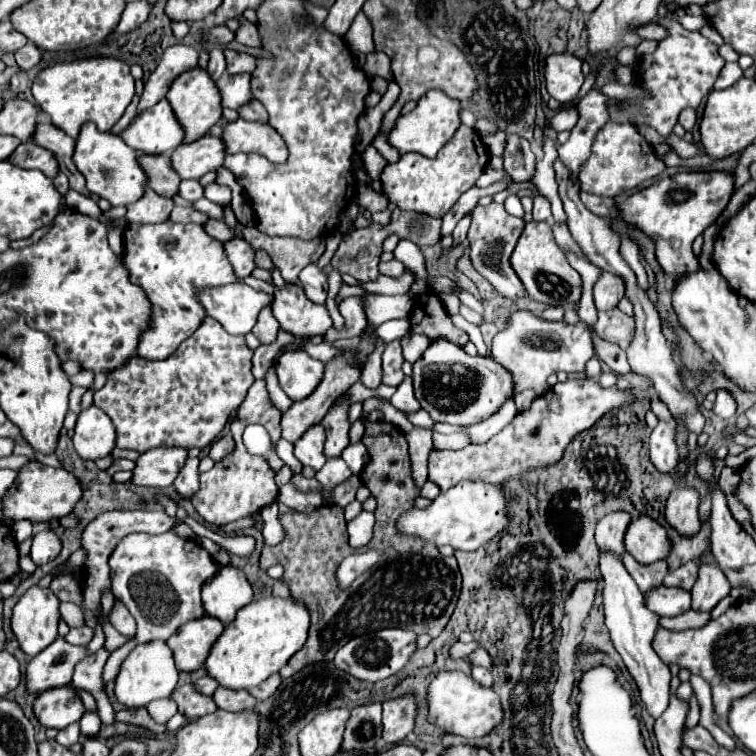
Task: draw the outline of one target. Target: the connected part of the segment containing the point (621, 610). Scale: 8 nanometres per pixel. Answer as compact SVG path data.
M601 550L599 566L601 566L603 582L605 582L603 608L605 608L605 624L609 628L611 642L613 642L615 650L619 652L619 656L623 658L629 674L635 678L639 692L641 692L641 700L647 704L649 714L653 718L659 718L669 704L669 680L671 680L669 668L661 662L661 658L657 658L657 654L651 648L651 638L653 638L655 630L659 628L659 624L657 624L659 616L653 614L651 610L645 610L643 594L639 592L637 584L625 570L621 556Z

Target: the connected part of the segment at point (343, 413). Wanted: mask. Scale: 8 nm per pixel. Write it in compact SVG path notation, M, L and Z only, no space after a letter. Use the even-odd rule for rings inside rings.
M347 404L329 410L323 418L323 426L327 430L325 440L325 458L337 458L349 446L349 422L347 422Z

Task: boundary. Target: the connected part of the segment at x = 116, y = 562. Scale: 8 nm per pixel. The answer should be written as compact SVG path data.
M175 530L159 536L131 534L129 538L123 538L121 544L117 544L117 550L113 550L109 566L113 570L113 594L137 620L137 634L135 640L129 640L109 656L103 668L103 684L115 680L121 662L135 648L135 644L145 644L155 638L167 640L185 622L201 618L205 614L201 586L219 570L215 558L197 540L179 538Z

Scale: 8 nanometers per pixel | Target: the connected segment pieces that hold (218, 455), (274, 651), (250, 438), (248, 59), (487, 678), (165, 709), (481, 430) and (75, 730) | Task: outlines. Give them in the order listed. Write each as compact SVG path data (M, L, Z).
M225 432L221 438L217 438L213 444L211 444L211 450L209 450L209 456L219 462L221 458L225 458L225 454L229 454L229 450L233 450L233 438L229 432Z
M261 598L241 608L231 624L225 626L223 634L215 640L213 650L205 658L203 666L207 676L217 680L219 686L229 690L247 690L261 684L271 674L279 672L289 658L301 650L309 630L309 614L305 606L293 602L293 598Z
M249 424L243 432L243 443L250 454L257 454L263 458L273 458L271 468L279 470L283 466L283 460L277 456L271 438L267 430L261 424Z
M225 50L227 58L227 74L251 74L255 70L255 56L237 52L237 50Z
M471 666L473 668L473 672L471 672L471 676L473 676L473 680L477 680L481 686L485 686L485 688L491 688L491 684L493 684L493 676L491 676L491 672L487 670L487 668L481 668L481 666Z
M161 698L161 700L149 702L147 712L149 712L149 716L151 716L155 722L165 724L173 714L177 714L177 706L173 706L173 700L171 700L171 698Z
M509 399L487 420L479 422L479 424L473 424L467 428L467 436L471 440L471 444L485 444L491 436L495 436L501 428L505 428L517 414L517 408L513 404L513 399Z
M71 724L71 726L63 728L63 730L57 734L55 740L57 740L59 744L63 744L63 746L71 746L71 744L75 744L75 742L79 740L79 736L81 736L79 726L77 726L77 724Z

